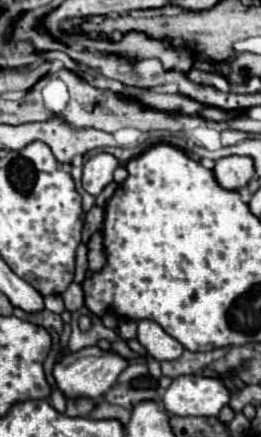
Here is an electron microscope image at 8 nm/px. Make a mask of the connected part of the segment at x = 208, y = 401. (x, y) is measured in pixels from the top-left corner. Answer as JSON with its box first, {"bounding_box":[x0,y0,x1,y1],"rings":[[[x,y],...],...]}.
{"bounding_box":[162,375,230,417],"rings":[[[182,375],[162,395],[162,405],[170,415],[216,417],[228,405],[230,391],[220,379]]]}

